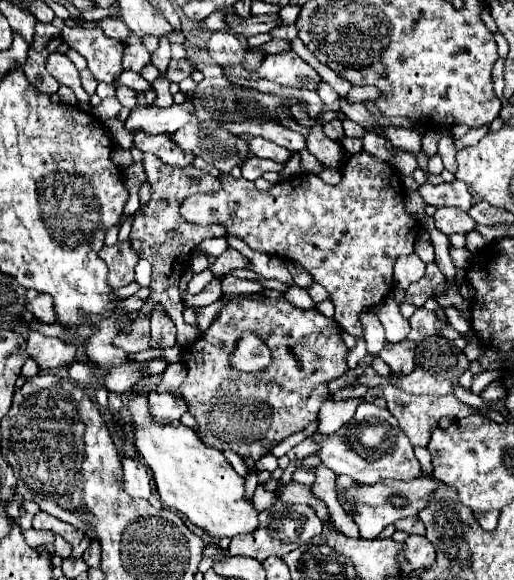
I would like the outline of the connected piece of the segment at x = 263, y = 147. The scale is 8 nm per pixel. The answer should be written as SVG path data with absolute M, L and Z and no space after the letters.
M253 137L249 141L249 151L261 159L271 159L271 161L277 161L277 163L285 163L289 157L291 157L291 151L273 143L273 141L267 141L263 137Z

